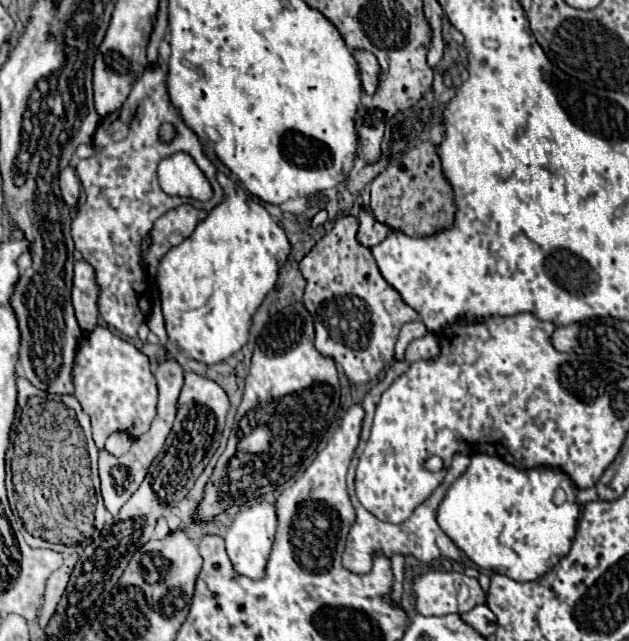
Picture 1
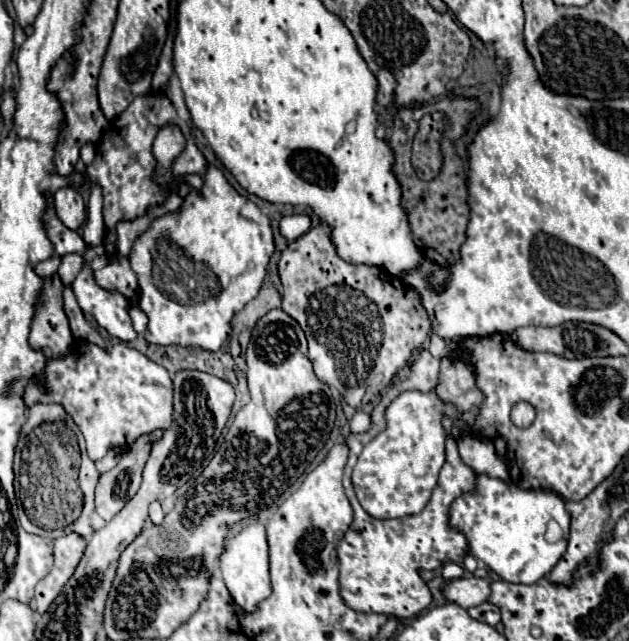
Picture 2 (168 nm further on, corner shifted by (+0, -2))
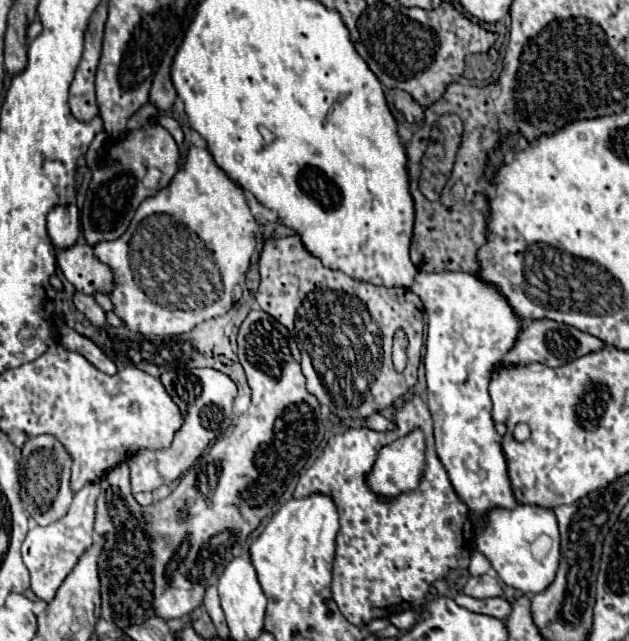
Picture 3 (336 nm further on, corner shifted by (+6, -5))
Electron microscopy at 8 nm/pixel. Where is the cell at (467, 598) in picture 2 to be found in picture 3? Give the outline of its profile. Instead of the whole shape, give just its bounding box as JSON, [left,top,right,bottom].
[463,574,503,598]

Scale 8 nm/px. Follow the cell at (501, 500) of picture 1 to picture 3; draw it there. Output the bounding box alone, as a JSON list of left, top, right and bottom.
[477,504,559,594]

